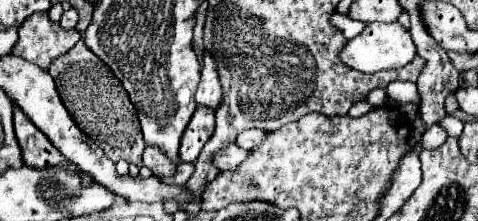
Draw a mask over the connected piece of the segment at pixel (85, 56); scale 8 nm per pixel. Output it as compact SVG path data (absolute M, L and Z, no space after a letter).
M76 44L70 52L60 56L48 72L54 78L56 90L76 126L114 162L126 160L140 166L142 152L146 148L140 132L140 122L124 86L110 72L110 68L84 44Z

